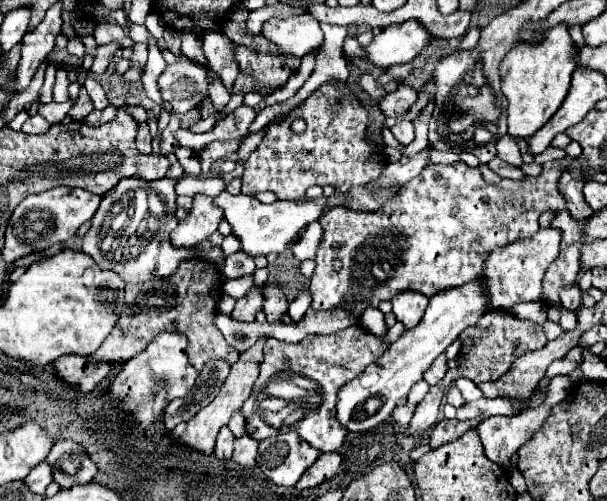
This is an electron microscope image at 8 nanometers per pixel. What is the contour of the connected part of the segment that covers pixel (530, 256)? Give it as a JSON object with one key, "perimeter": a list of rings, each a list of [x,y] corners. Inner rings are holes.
{"perimeter":[[[545,227],[545,229],[539,229],[531,239],[523,239],[523,241],[491,251],[491,255],[487,257],[487,263],[483,265],[483,271],[479,273],[479,279],[483,281],[487,297],[489,297],[487,311],[495,311],[495,309],[509,311],[515,303],[521,303],[521,301],[545,303],[547,299],[543,299],[541,281],[547,267],[559,255],[559,241],[561,241],[561,231]]]}

